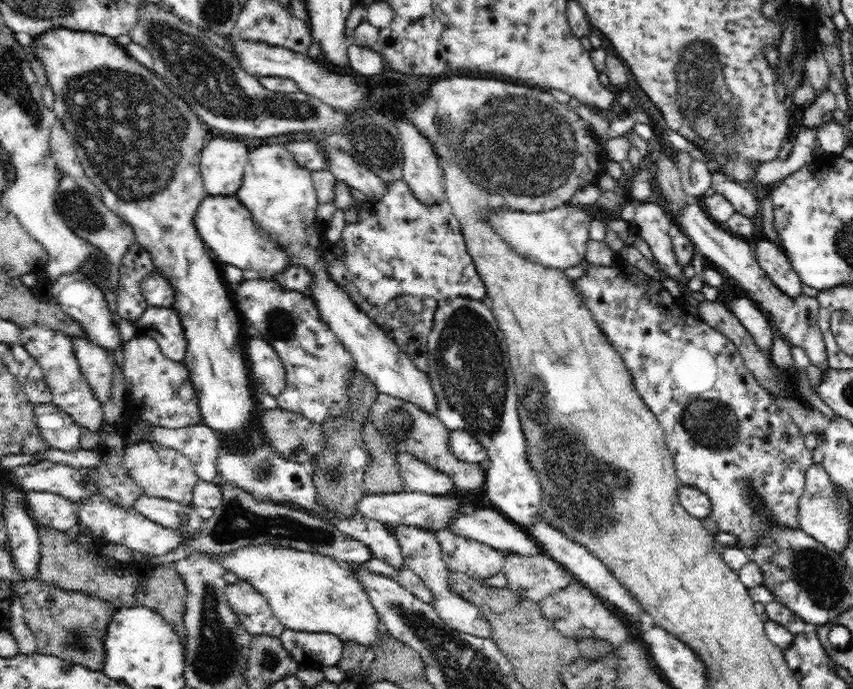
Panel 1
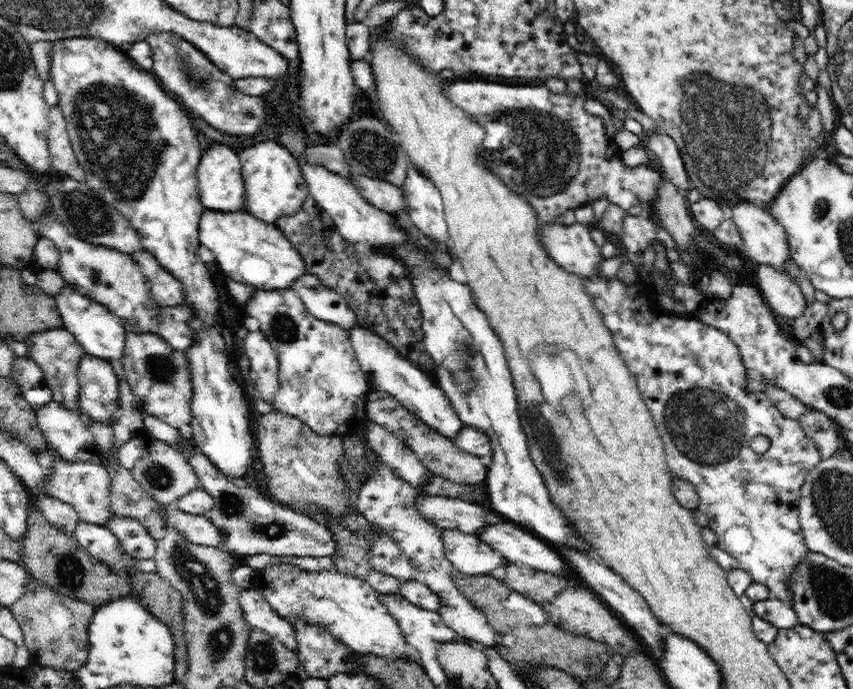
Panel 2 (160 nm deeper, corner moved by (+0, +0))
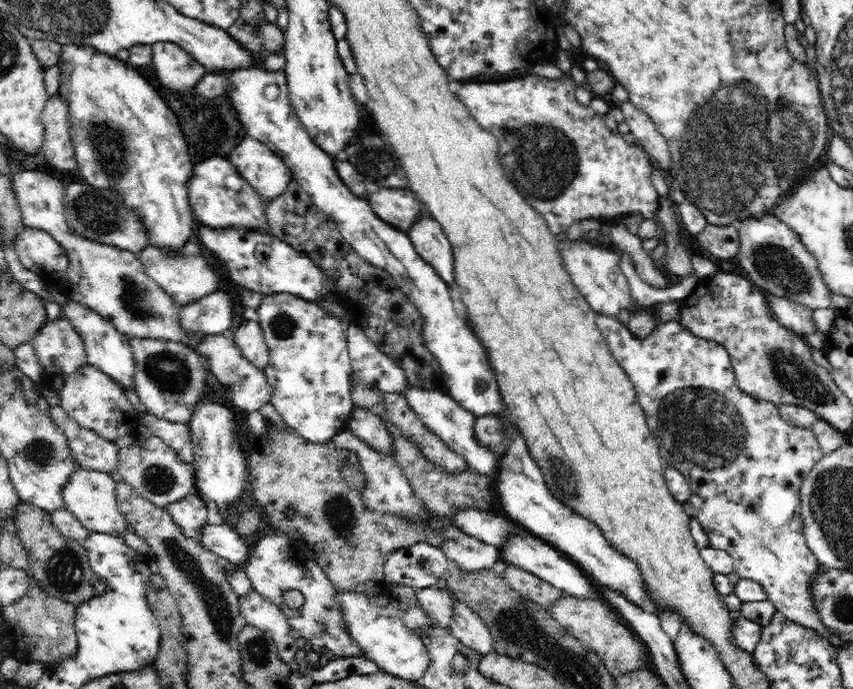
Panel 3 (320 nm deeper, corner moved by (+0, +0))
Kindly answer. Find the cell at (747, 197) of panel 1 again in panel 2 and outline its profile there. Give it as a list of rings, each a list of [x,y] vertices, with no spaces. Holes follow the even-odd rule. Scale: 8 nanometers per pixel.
[[[737,203],[730,206],[728,215],[733,219],[740,231],[744,246],[740,249],[746,260],[762,266],[769,264],[780,272],[788,272],[786,262],[792,259],[790,247],[786,241],[784,227],[769,214],[766,208],[756,207],[753,203]]]

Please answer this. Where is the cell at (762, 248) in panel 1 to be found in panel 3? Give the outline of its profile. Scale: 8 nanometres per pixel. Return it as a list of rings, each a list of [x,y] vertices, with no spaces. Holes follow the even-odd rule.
[[[766,291],[765,294],[773,317],[789,331],[804,337],[810,336],[816,330],[813,309],[792,302],[783,296],[774,296],[771,292]]]

